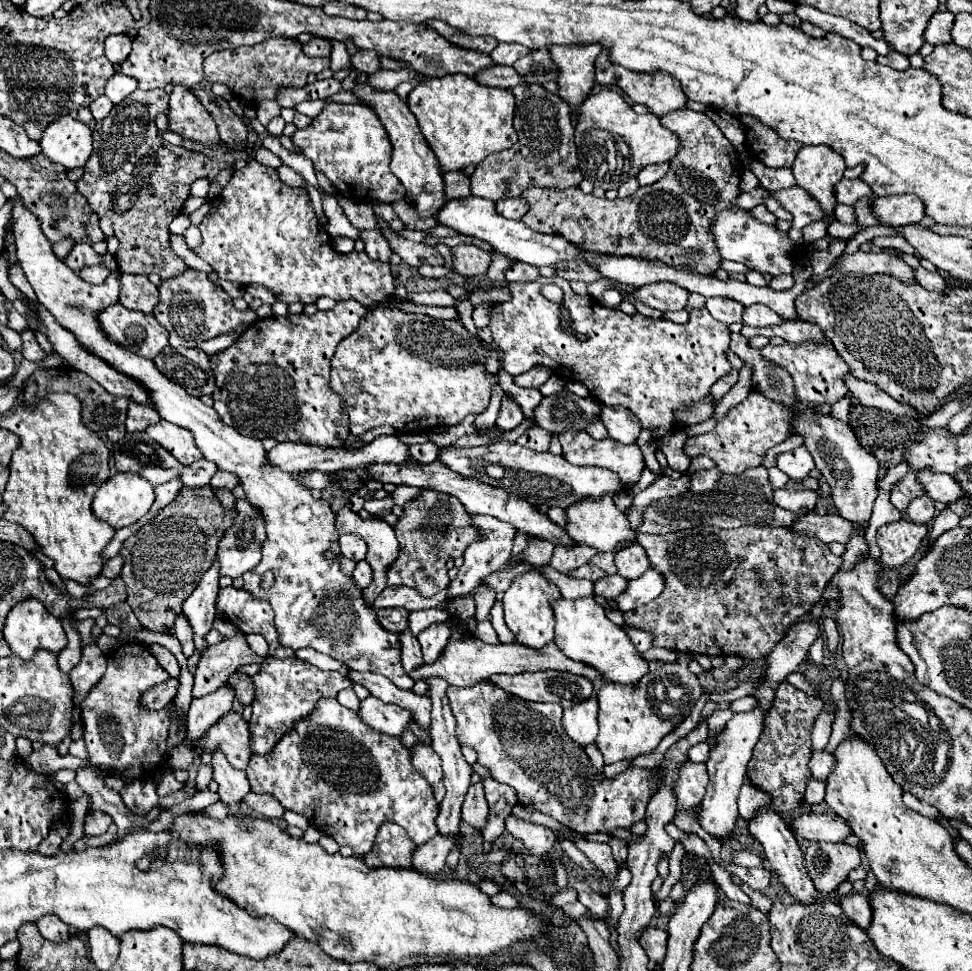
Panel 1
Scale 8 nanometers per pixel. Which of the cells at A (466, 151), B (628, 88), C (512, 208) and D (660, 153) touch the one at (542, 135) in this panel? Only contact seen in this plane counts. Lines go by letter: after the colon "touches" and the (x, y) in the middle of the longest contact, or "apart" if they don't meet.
A: touches (513, 127)
B: apart
C: touches (508, 197)
D: touches (576, 149)

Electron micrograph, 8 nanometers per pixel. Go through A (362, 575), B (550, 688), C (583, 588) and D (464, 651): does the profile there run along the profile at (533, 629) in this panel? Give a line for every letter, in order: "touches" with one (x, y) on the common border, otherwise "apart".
A: apart
B: apart
C: touches (550, 580)
D: touches (534, 647)

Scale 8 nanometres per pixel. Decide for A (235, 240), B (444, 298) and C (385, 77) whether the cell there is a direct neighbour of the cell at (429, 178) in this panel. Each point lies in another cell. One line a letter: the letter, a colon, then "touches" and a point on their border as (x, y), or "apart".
A: apart
B: apart
C: touches (378, 88)

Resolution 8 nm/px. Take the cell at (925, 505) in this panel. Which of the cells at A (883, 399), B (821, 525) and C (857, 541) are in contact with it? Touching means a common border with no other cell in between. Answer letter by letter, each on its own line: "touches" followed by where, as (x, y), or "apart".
A: apart
B: apart
C: apart

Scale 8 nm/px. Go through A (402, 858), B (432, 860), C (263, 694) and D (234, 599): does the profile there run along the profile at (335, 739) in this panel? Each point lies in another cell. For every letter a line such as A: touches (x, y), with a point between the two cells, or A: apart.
A: touches (395, 823)
B: touches (427, 840)
C: touches (293, 724)
D: apart

